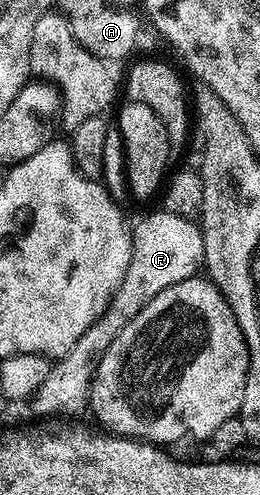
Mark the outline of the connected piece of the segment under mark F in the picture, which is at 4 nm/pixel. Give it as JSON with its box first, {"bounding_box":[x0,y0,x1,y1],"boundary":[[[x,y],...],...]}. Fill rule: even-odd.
{"bounding_box":[31,210,205,417],"boundary":[[[158,210],[143,217],[137,225],[134,223],[131,235],[131,262],[107,310],[99,314],[99,318],[90,328],[83,330],[83,338],[75,342],[73,349],[50,367],[47,382],[43,382],[36,396],[32,397],[31,404],[37,407],[37,412],[41,415],[38,417],[80,417],[77,415],[89,408],[89,391],[93,385],[95,370],[103,354],[107,354],[107,346],[111,346],[111,342],[115,342],[115,338],[123,334],[123,326],[127,326],[127,322],[131,322],[131,318],[135,318],[135,314],[139,314],[139,310],[143,310],[143,306],[147,306],[147,302],[151,302],[155,294],[202,271],[205,251],[201,225],[196,219]]]}

